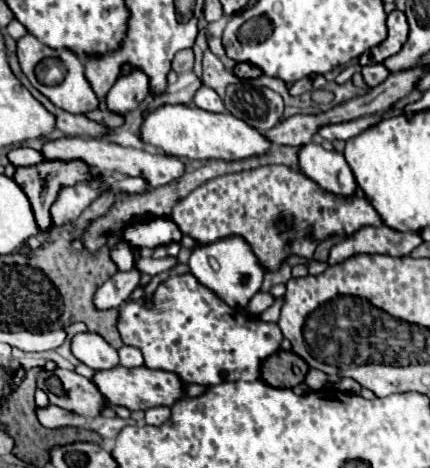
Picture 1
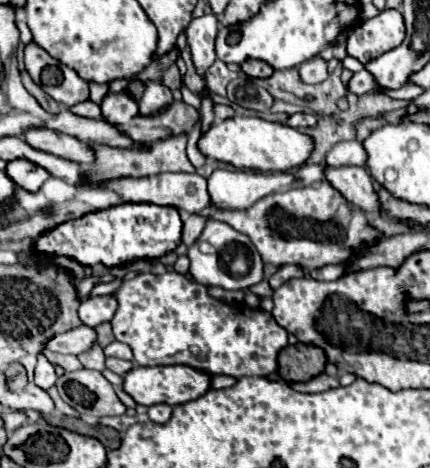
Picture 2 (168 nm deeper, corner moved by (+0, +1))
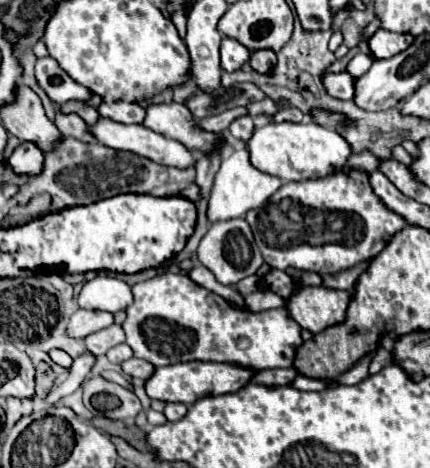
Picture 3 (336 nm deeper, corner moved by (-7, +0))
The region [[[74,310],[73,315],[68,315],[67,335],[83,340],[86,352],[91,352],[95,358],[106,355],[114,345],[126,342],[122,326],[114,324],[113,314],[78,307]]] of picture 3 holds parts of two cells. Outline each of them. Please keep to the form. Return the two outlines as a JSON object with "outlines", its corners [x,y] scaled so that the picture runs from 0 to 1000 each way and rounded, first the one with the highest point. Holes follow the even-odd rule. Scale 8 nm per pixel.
{"outlines":[[[[174,656],[174,669],[158,673],[153,709],[167,722],[191,726],[209,712],[223,712],[244,699],[265,694],[263,671],[251,665],[193,662]]],[[[272,692],[244,699],[223,712],[209,712],[202,720],[191,724],[195,729],[200,752],[212,752],[221,765],[247,759],[249,748],[293,731],[293,718],[284,697]]]]}

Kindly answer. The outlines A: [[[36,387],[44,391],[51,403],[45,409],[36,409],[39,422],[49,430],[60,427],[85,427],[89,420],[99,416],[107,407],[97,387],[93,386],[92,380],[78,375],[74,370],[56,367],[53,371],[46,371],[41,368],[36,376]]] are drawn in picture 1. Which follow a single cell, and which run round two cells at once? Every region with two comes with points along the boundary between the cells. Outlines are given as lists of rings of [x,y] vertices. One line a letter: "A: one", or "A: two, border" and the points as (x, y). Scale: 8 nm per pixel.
A: two, border (51, 404), (71, 410), (89, 419)

